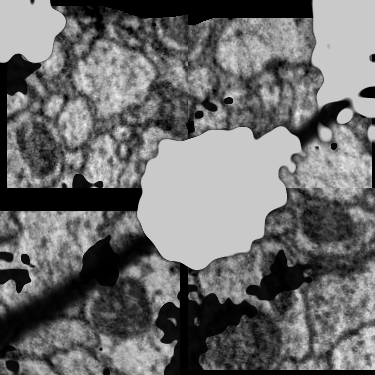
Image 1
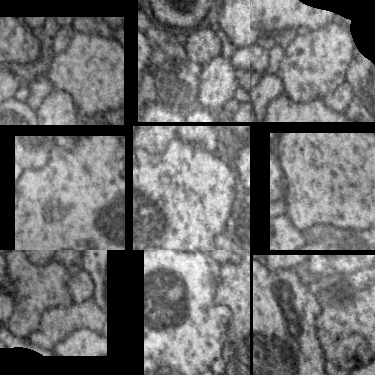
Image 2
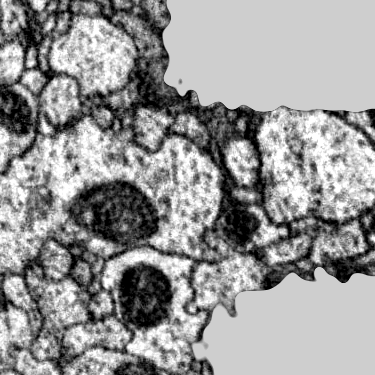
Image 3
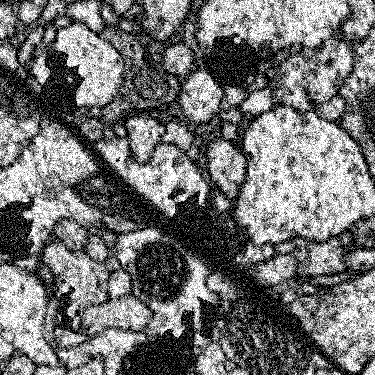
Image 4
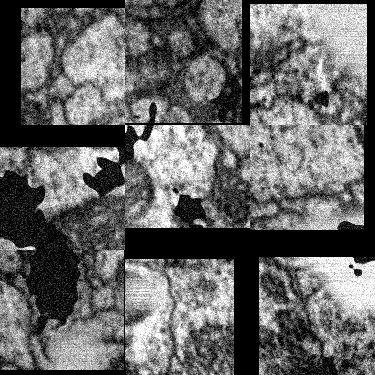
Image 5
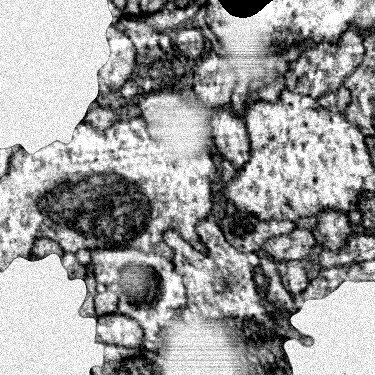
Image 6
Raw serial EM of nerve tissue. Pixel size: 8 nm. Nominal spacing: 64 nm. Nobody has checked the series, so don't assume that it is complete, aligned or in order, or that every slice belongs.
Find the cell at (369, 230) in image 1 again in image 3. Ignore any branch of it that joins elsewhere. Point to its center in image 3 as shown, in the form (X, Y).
(331, 242)

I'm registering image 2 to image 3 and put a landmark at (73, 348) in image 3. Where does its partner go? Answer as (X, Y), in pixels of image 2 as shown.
(55, 329)

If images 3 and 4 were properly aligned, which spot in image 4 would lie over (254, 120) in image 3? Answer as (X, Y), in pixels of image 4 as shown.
(244, 132)

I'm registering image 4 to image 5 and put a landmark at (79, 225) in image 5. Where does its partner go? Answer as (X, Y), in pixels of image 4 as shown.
(95, 186)

